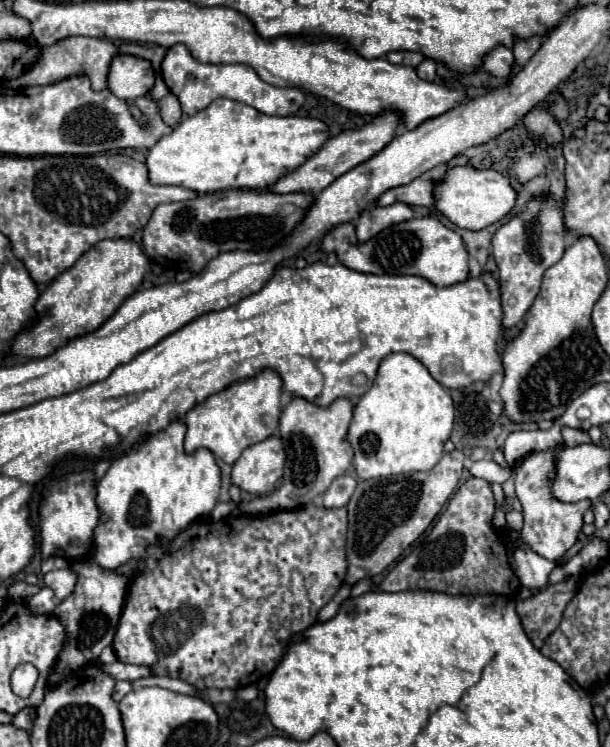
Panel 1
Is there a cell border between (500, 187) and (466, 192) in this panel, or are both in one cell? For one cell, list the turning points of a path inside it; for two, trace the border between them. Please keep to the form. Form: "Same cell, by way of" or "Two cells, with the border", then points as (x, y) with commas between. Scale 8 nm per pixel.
Same cell, by way of (473, 186)

